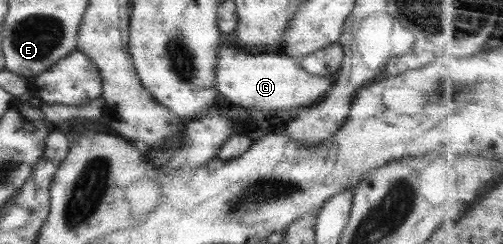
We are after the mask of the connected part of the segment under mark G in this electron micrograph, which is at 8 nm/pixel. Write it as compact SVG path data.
M220 45L218 49L215 89L221 101L231 101L241 107L255 109L299 109L315 104L333 87L334 74L309 74L297 62L281 53L247 52L237 45Z

